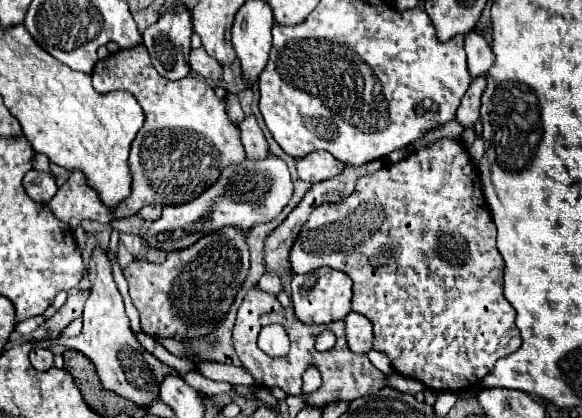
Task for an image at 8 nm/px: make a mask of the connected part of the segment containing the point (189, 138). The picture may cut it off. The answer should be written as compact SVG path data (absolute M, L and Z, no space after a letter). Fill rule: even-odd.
M145 45L121 49L107 59L101 59L93 73L93 87L99 93L113 89L125 89L135 95L145 113L145 123L131 145L129 165L133 173L131 197L127 197L117 209L107 209L101 199L95 197L93 189L87 189L85 177L77 171L69 175L67 183L59 187L57 195L49 203L55 217L65 221L73 229L83 219L95 219L111 223L115 219L129 217L149 203L181 205L199 197L219 177L225 165L241 161L241 139L239 127L233 125L225 111L225 101L217 99L213 87L199 77L185 77L169 81L161 77L151 65Z

